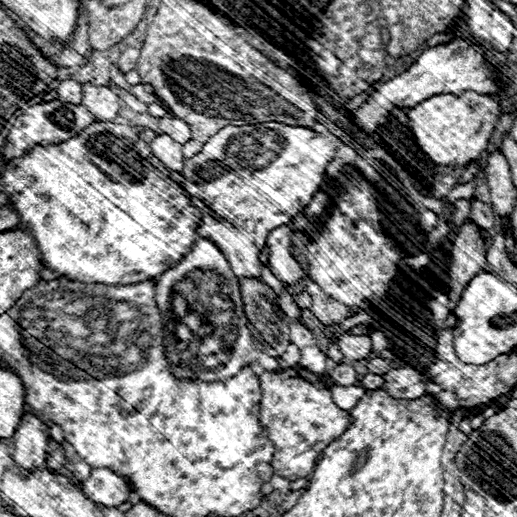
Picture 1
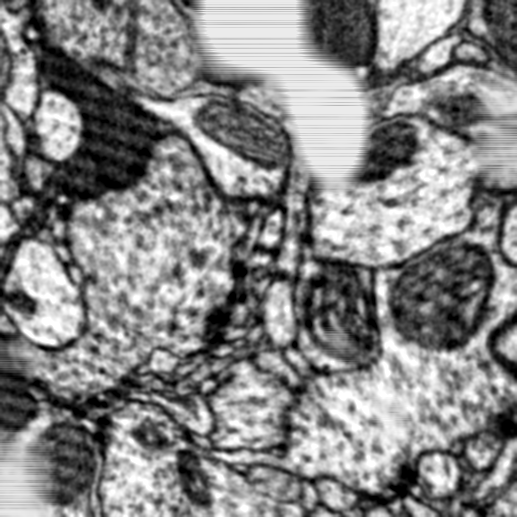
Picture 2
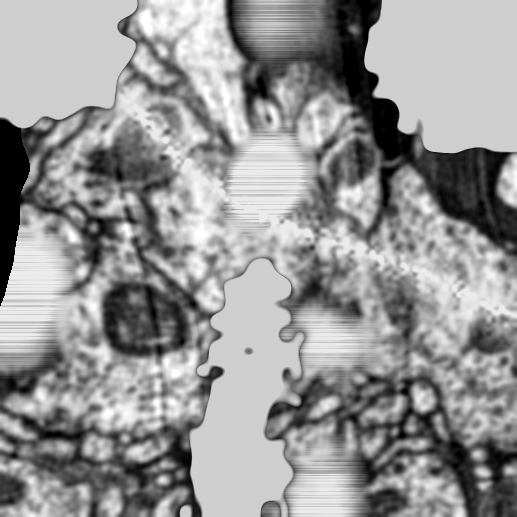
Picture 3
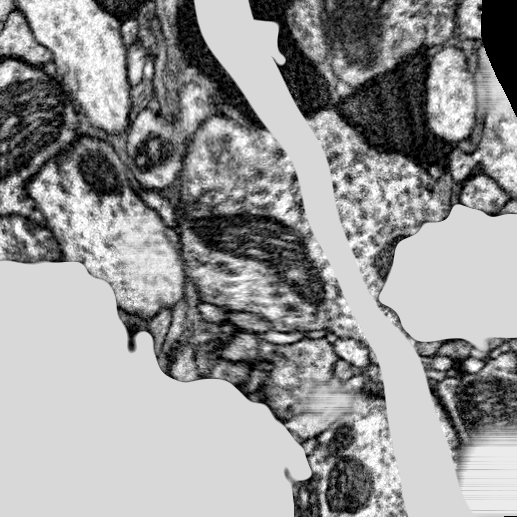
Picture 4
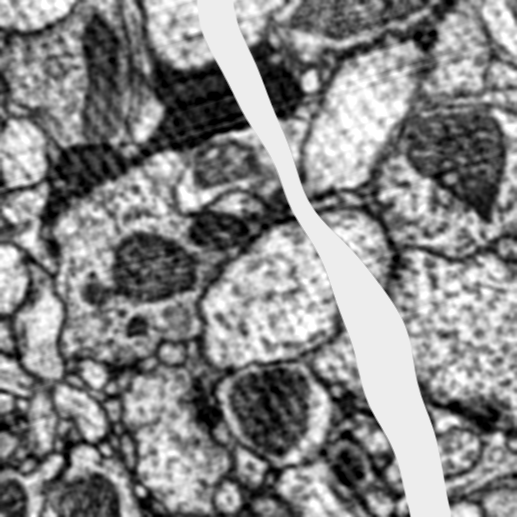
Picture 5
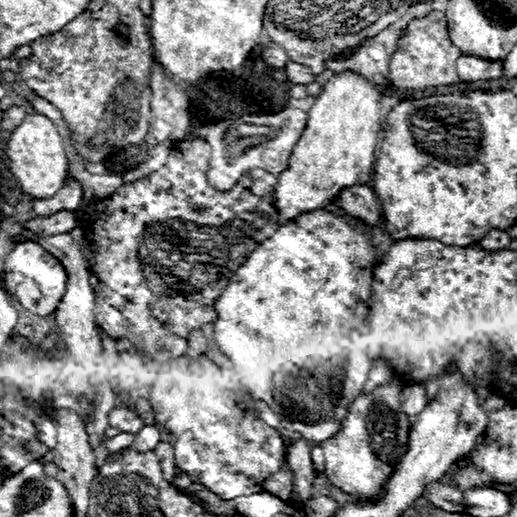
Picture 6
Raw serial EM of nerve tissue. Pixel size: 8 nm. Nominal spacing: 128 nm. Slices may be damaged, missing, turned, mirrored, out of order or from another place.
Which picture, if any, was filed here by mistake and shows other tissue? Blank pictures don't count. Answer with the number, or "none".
none

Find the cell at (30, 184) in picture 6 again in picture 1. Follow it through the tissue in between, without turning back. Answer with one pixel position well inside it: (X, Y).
(451, 130)

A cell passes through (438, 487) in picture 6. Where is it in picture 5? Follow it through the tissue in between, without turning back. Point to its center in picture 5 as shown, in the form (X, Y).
(379, 505)

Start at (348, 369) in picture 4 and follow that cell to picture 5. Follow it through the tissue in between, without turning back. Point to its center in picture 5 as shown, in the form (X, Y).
(112, 410)

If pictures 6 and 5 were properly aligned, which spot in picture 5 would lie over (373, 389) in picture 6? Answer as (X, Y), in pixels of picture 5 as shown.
(341, 417)

